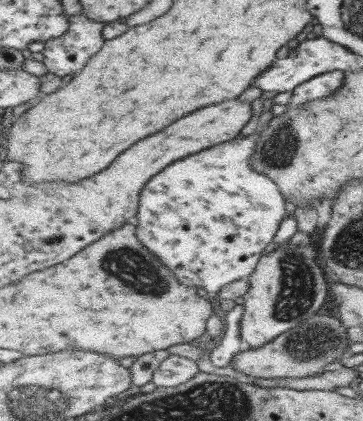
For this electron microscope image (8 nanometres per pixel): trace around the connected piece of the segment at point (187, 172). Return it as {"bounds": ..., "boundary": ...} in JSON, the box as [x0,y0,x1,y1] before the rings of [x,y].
{"bounds":[135,109,288,366],"boundary":[[[263,109],[258,117],[258,126],[256,128],[256,132],[252,133],[248,136],[236,137],[235,139],[229,140],[228,142],[223,142],[217,144],[216,146],[212,146],[212,148],[207,148],[198,154],[193,154],[190,156],[186,156],[186,158],[176,160],[175,163],[169,164],[166,168],[163,168],[162,171],[159,172],[152,180],[148,181],[143,188],[142,195],[140,195],[139,202],[139,211],[135,218],[135,222],[137,225],[137,237],[138,240],[150,251],[153,252],[166,266],[170,267],[176,277],[178,277],[178,281],[182,283],[182,285],[192,286],[196,288],[202,288],[206,291],[206,296],[215,306],[214,314],[208,318],[208,322],[206,322],[206,333],[212,337],[220,337],[220,343],[218,347],[213,349],[211,354],[211,361],[214,366],[226,366],[230,365],[233,358],[240,354],[242,351],[246,351],[250,347],[242,338],[240,338],[240,327],[242,316],[245,314],[245,308],[236,307],[226,315],[225,318],[221,317],[218,310],[218,302],[216,296],[226,284],[236,283],[238,280],[242,279],[251,279],[252,274],[256,271],[256,268],[259,266],[260,259],[266,254],[268,250],[271,249],[271,242],[276,238],[276,234],[278,234],[278,230],[280,230],[280,224],[286,220],[286,216],[288,216],[288,212],[286,212],[286,198],[280,190],[278,190],[278,186],[276,186],[276,182],[272,180],[272,178],[268,178],[268,176],[264,176],[264,173],[257,171],[254,166],[254,156],[255,152],[257,152],[257,146],[259,146],[259,140],[261,137],[261,132],[263,132],[263,127],[268,124],[272,119],[272,114],[269,110]]]}

